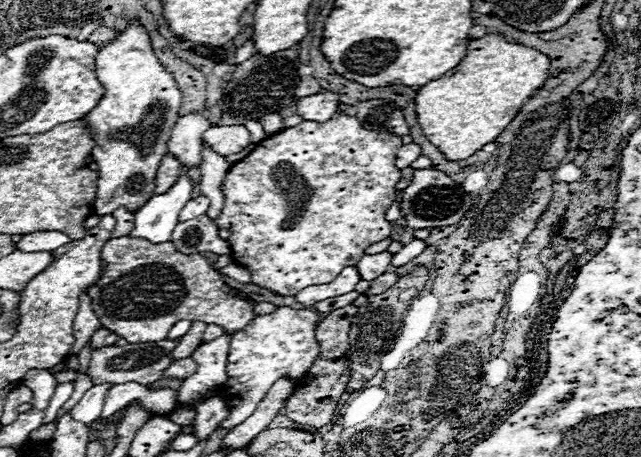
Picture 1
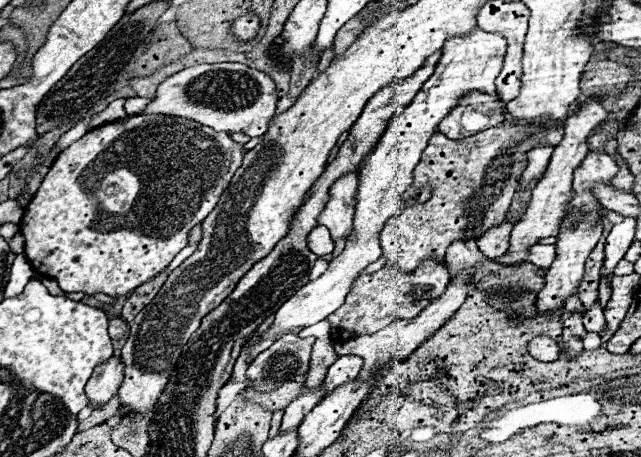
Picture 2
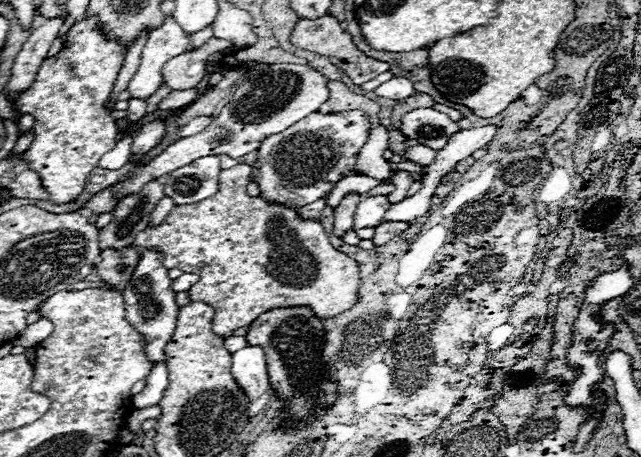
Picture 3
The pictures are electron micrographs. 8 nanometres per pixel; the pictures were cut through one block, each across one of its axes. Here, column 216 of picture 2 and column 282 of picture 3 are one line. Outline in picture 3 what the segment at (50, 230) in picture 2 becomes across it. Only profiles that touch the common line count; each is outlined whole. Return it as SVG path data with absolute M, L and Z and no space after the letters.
M364 112L348 114L308 114L288 130L268 136L258 148L258 160L252 166L252 178L260 186L260 194L270 202L284 202L292 208L300 208L318 198L326 198L334 184L352 172L356 166L356 154L364 146L370 134L370 124Z

